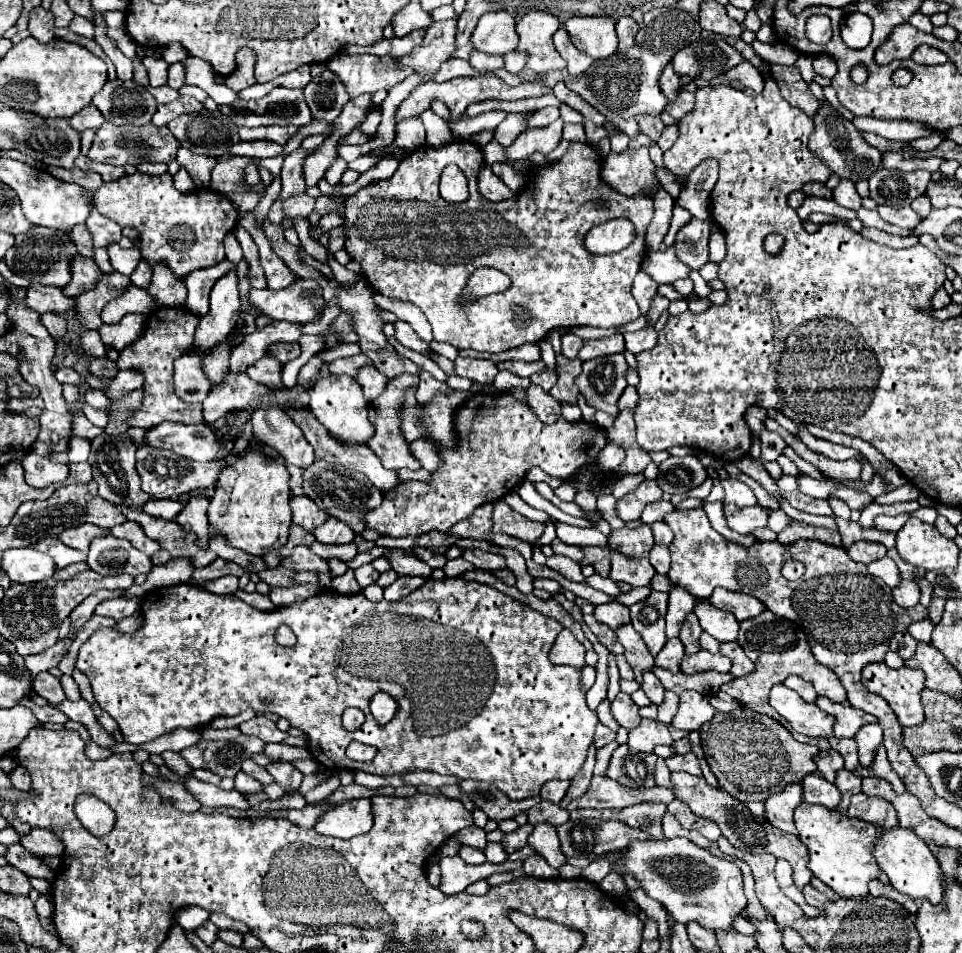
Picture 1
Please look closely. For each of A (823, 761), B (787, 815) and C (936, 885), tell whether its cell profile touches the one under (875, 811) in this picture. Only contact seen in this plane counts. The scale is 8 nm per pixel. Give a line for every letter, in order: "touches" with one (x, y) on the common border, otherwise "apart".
A: apart
B: apart
C: touches (890, 828)

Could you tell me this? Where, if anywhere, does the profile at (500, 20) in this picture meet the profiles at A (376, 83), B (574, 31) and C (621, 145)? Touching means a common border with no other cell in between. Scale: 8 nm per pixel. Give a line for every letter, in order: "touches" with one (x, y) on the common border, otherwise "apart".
A: apart
B: apart
C: apart

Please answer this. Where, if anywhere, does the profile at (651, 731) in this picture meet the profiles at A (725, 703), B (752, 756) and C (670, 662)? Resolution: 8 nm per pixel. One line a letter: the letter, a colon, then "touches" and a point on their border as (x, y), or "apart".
A: apart
B: apart
C: apart

